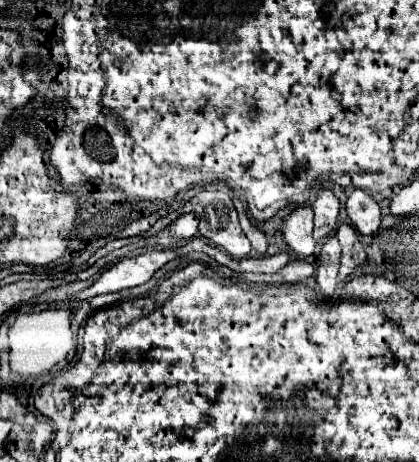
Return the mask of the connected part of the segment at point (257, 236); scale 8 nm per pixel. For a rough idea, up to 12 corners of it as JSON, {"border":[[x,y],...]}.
{"border":[[234,197],[240,225],[258,255],[266,255],[264,233],[250,223],[242,203]]}

